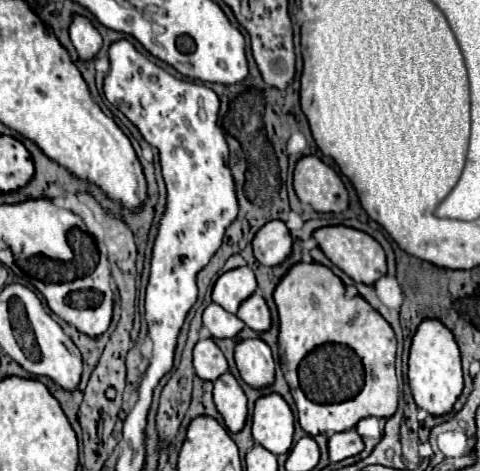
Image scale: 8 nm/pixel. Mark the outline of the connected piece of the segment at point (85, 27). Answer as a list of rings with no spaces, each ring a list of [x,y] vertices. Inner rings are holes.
[[[75,16],[75,20],[71,20],[69,32],[71,32],[71,42],[77,48],[81,60],[89,60],[99,52],[103,40],[87,16]]]

